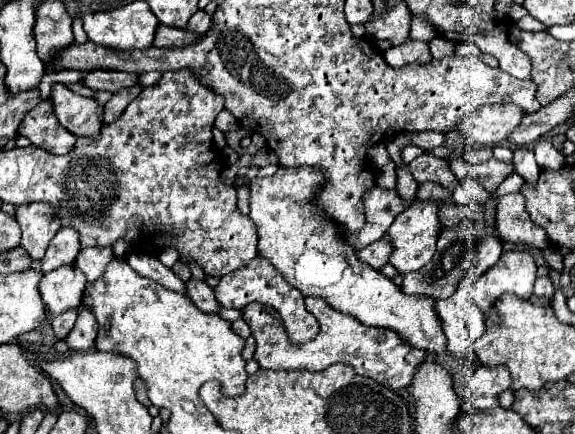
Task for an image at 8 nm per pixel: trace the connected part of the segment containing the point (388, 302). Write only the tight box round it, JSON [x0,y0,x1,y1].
[249,166,445,354]

